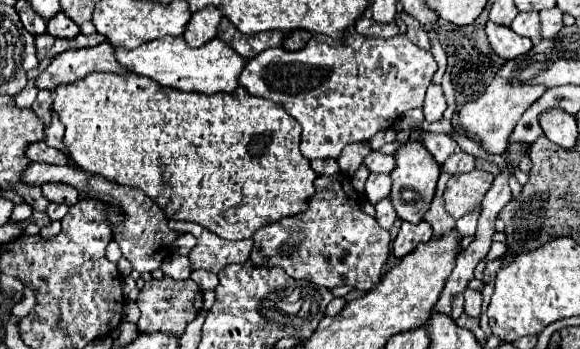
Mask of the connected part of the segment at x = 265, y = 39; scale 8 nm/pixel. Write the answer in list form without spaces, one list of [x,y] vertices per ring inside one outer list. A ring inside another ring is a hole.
[[[225,17],[219,23],[217,37],[221,41],[225,41],[229,47],[233,47],[245,59],[253,59],[253,55],[259,55],[261,51],[265,51],[269,47],[279,47],[283,41],[281,31],[265,31],[265,33],[257,33],[257,35],[245,35],[245,33],[237,31],[237,27],[233,27],[233,23],[229,23],[229,19],[225,19]]]

